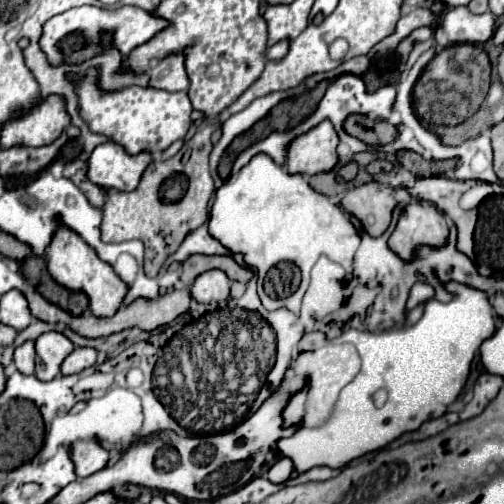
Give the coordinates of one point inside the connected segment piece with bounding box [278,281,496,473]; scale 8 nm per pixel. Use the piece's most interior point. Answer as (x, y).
(423, 367)

